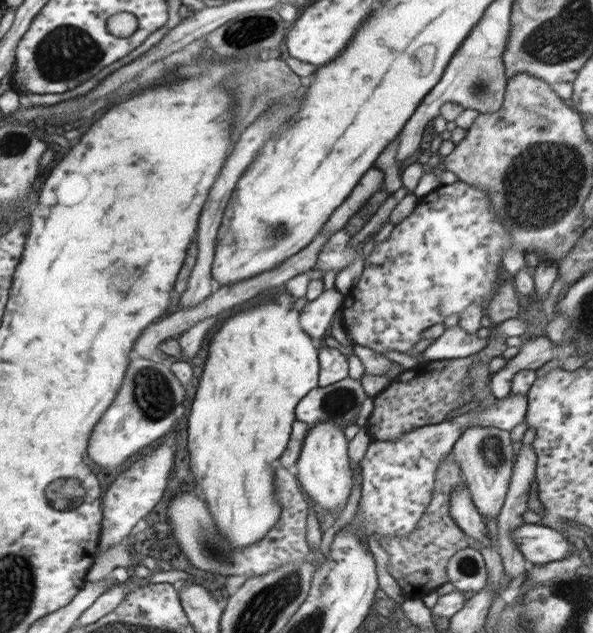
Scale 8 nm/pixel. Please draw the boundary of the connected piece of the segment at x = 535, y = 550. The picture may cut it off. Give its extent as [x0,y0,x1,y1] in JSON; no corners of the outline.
[512,524,575,563]

